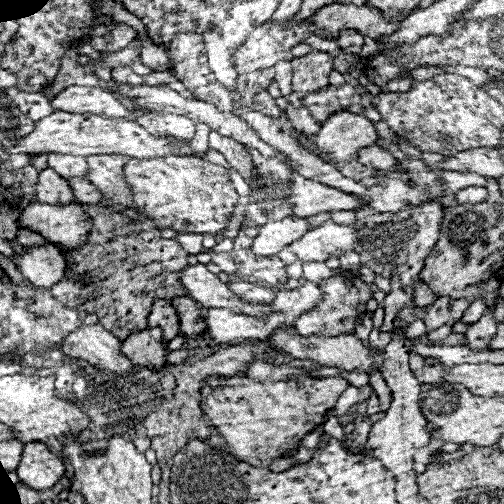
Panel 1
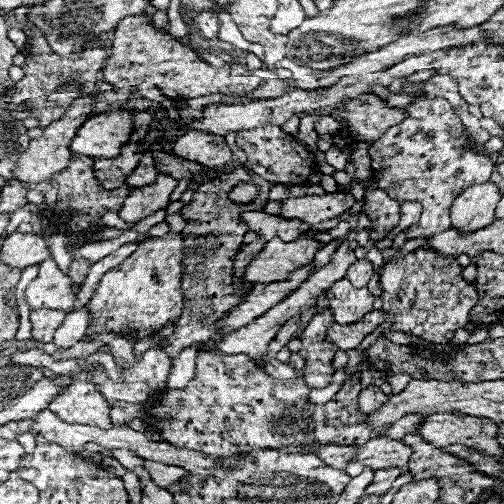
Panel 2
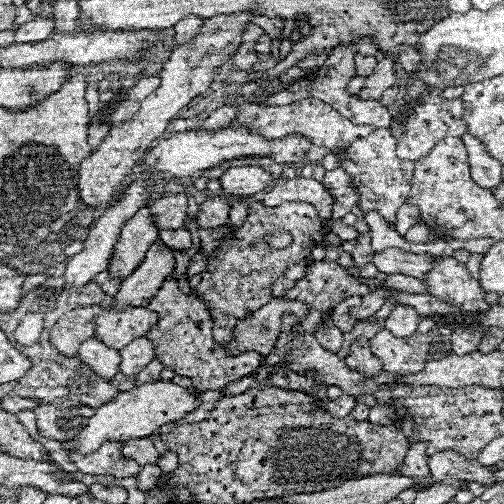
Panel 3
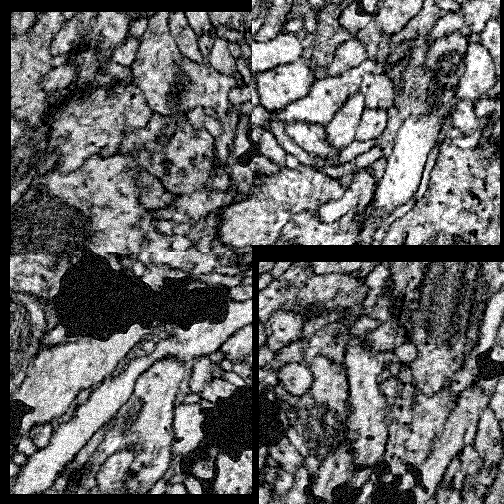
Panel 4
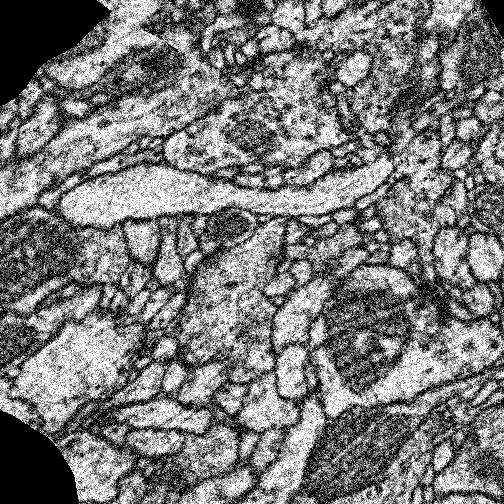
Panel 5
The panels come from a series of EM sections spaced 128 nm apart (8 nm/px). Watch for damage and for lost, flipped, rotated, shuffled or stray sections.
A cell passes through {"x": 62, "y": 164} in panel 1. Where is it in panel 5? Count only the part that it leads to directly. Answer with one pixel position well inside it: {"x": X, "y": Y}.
{"x": 292, "y": 362}

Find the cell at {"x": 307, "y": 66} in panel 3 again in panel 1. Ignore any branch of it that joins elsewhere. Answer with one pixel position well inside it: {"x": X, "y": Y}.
{"x": 396, "y": 436}

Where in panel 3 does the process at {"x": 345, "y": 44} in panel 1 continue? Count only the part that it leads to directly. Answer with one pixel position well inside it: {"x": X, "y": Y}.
{"x": 444, "y": 464}

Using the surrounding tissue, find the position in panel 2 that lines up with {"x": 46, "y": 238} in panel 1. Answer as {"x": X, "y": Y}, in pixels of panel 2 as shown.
{"x": 20, "y": 281}

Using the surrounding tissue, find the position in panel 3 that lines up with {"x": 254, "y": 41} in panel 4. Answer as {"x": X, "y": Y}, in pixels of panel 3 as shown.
{"x": 90, "y": 228}

